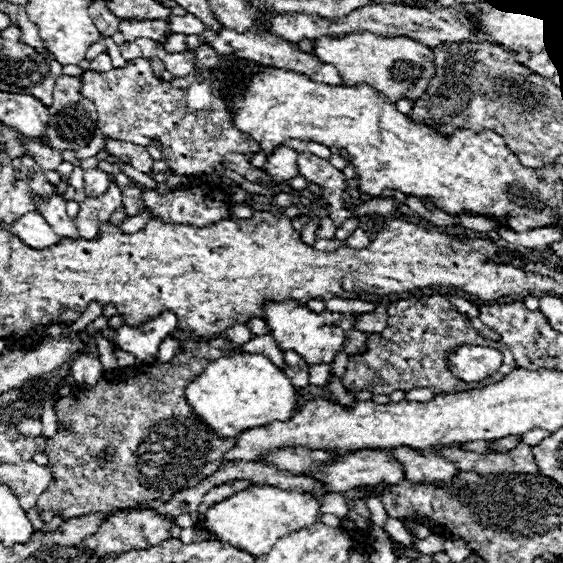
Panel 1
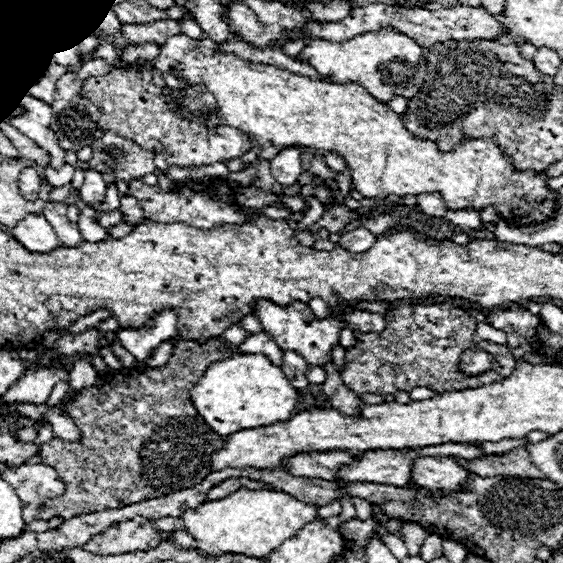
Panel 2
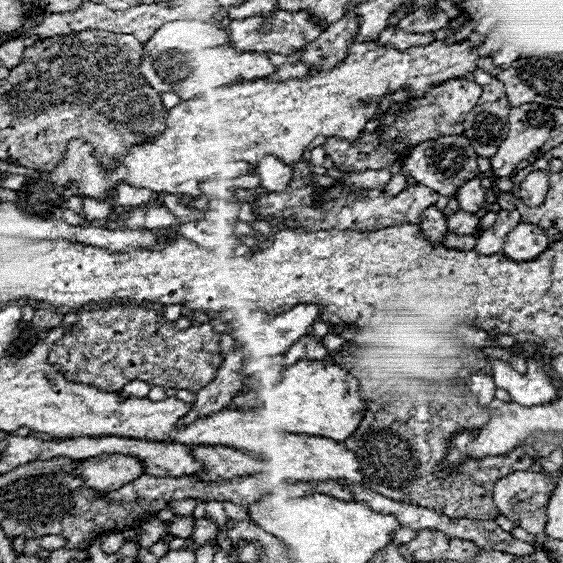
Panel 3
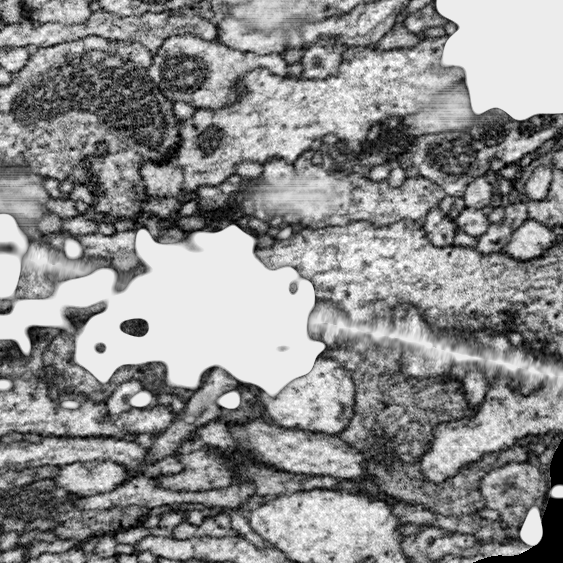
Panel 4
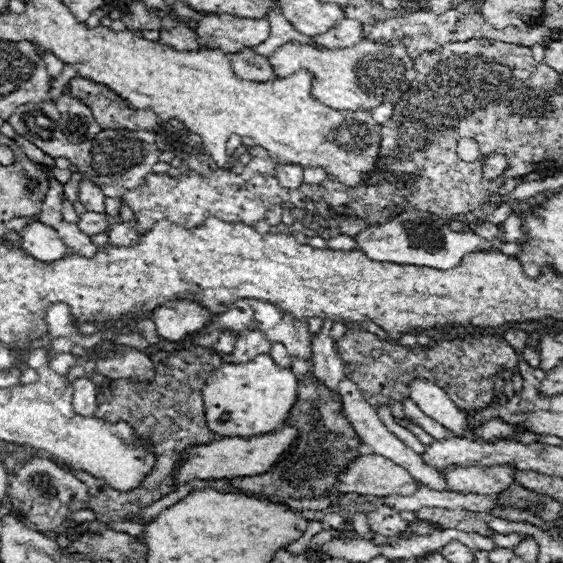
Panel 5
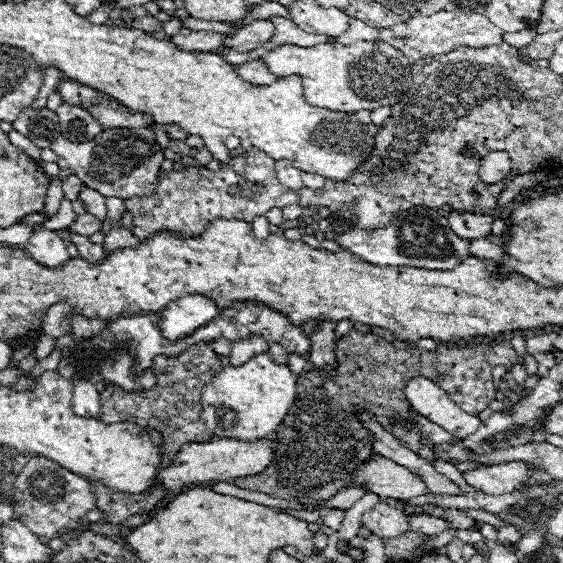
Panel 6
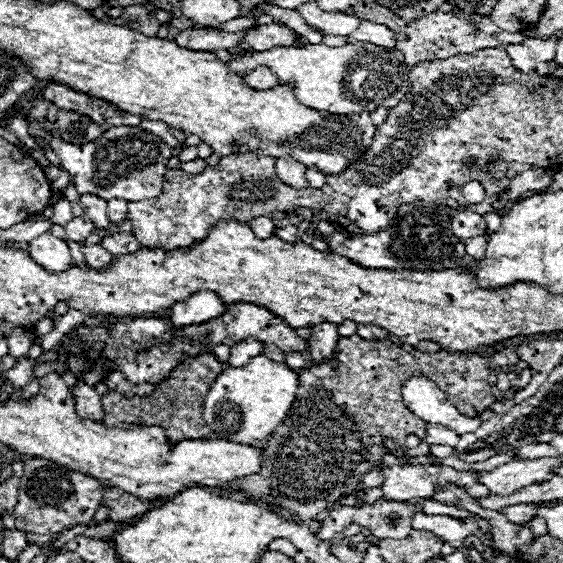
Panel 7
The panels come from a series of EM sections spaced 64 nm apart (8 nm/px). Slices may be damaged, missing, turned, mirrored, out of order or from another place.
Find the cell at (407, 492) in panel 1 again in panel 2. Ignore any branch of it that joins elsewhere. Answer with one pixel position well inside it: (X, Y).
(506, 519)

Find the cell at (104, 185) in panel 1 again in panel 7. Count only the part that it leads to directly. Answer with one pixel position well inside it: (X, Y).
(96, 209)

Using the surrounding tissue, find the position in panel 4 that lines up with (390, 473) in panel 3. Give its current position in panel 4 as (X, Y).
(383, 467)

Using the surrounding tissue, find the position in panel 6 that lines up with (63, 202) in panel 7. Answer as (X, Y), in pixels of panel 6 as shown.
(63, 202)

